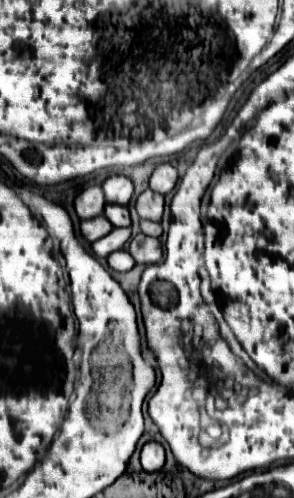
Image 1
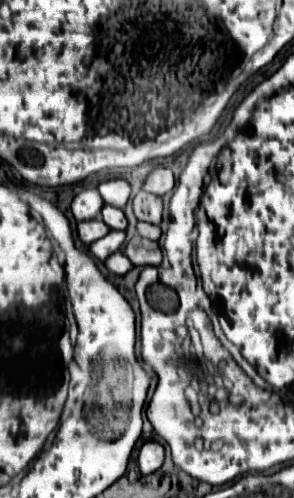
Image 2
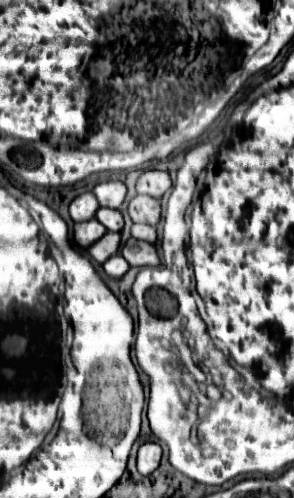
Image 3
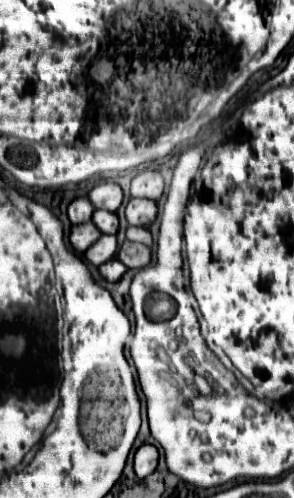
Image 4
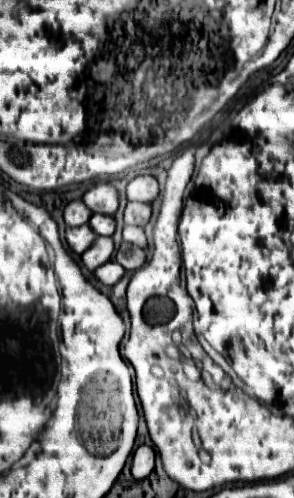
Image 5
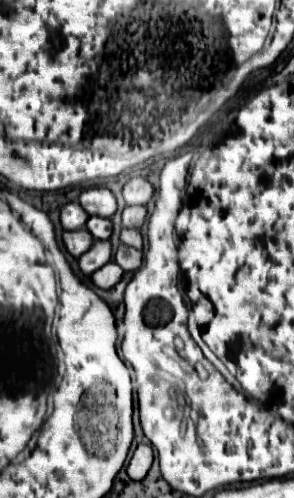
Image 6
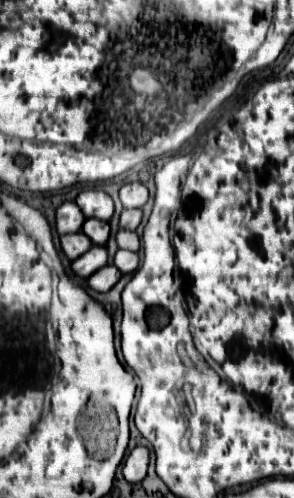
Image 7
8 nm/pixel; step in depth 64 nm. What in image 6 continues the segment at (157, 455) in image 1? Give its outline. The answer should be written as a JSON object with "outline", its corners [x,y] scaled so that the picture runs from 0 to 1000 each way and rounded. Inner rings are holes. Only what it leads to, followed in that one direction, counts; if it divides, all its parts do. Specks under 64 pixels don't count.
{"outline":[[[469,892],[469,900],[456,904],[456,916],[442,924],[442,936],[435,936],[435,956],[449,964],[483,964],[503,952],[517,924],[524,924],[517,900],[497,892]]]}

